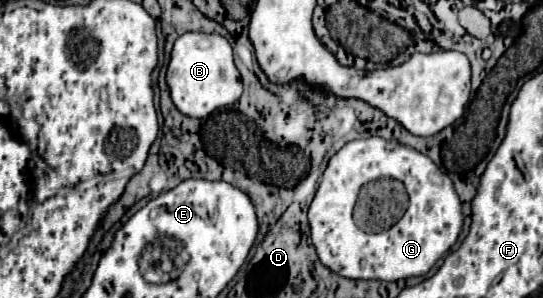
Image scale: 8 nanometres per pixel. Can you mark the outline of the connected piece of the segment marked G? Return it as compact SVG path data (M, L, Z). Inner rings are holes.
M365 138L351 140L329 160L309 206L309 226L317 256L331 272L351 280L395 282L427 274L447 254L463 228L463 212L451 178L429 156L397 140ZM375 178L401 180L409 194L409 206L395 226L381 234L367 234L355 228L351 208L359 188Z

